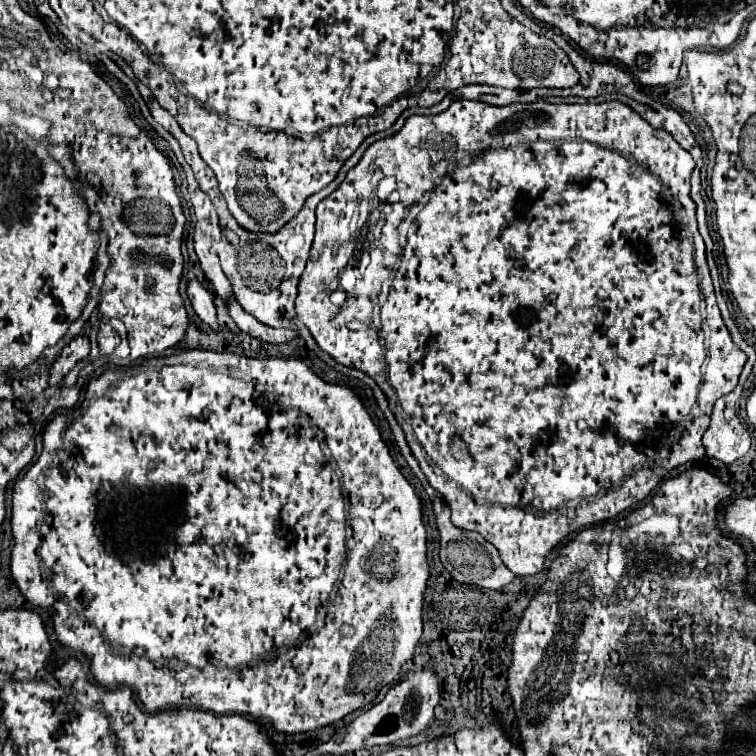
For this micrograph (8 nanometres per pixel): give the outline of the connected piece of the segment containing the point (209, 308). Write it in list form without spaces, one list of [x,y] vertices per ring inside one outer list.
[[[189,279],[189,283],[187,283],[187,295],[189,295],[189,299],[193,303],[193,309],[199,315],[199,319],[203,323],[207,323],[209,327],[213,327],[213,329],[219,331],[217,315],[215,315],[215,305],[213,305],[211,293],[197,279]]]

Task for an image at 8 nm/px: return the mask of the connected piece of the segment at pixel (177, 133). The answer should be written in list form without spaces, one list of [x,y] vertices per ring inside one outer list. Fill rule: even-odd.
[[[157,103],[157,123],[161,123],[179,141],[181,151],[185,155],[185,161],[191,165],[191,169],[195,173],[199,189],[209,195],[209,199],[213,201],[213,205],[217,209],[221,231],[223,231],[223,239],[219,241],[219,259],[221,259],[221,267],[223,267],[225,275],[229,277],[233,293],[235,293],[237,301],[241,303],[241,307],[265,325],[293,329],[295,333],[299,333],[307,341],[307,347],[317,353],[319,347],[317,347],[313,335],[309,333],[309,329],[305,325],[299,323],[299,319],[295,315],[295,309],[293,309],[295,307],[295,297],[297,297],[297,283],[299,283],[299,277],[305,269],[309,249],[311,249],[311,241],[313,241],[313,231],[315,231],[315,209],[313,209],[313,205],[319,205],[319,201],[323,201],[327,195],[331,195],[339,187],[339,183],[345,179],[347,171],[361,159],[361,153],[355,153],[345,163],[345,169],[341,169],[341,173],[335,177],[335,181],[331,185],[327,185],[319,193],[313,193],[313,197],[309,197],[309,201],[305,201],[305,205],[301,207],[297,217],[293,217],[289,221],[289,225],[285,225],[285,229],[281,229],[277,233],[249,233],[249,231],[245,233],[245,229],[241,229],[241,233],[239,233],[237,223],[235,223],[233,215],[229,213],[229,209],[225,205],[225,199],[223,199],[223,195],[217,187],[215,173],[201,159],[195,141],[187,133],[183,133],[177,119],[173,119],[173,115],[169,115],[159,103]]]

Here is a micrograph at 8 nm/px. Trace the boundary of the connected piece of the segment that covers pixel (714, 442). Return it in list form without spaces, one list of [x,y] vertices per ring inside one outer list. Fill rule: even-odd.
[[[737,389],[721,397],[711,413],[711,425],[703,435],[707,457],[715,457],[723,463],[733,463],[743,457],[751,447],[751,435],[735,413]]]

